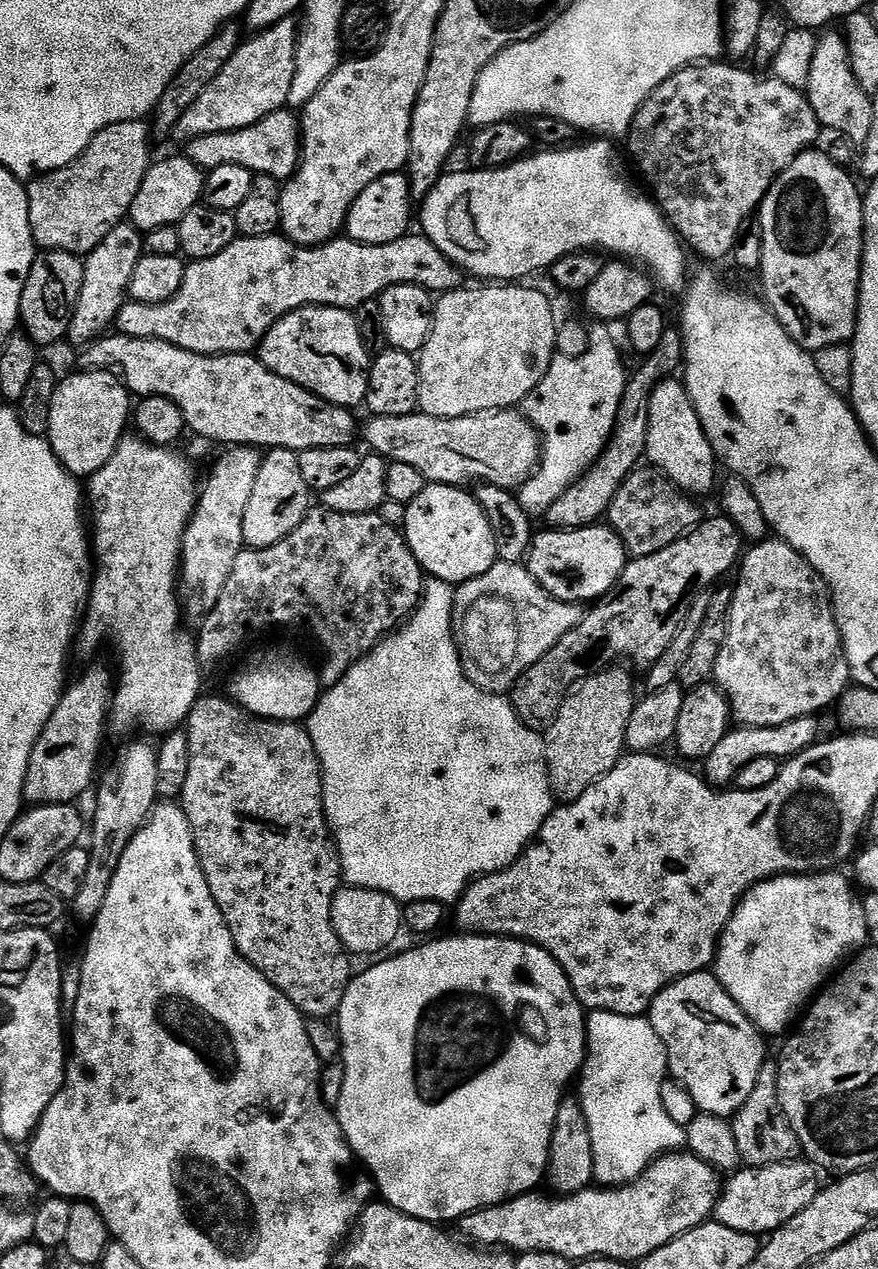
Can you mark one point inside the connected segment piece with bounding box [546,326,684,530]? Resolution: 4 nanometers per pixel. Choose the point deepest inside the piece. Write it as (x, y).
(587, 501)

